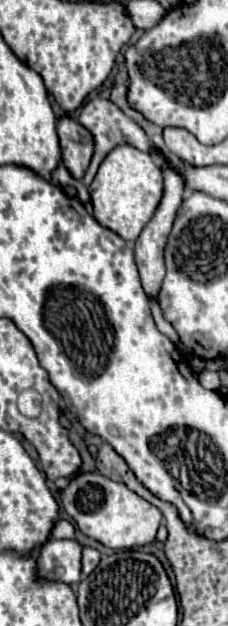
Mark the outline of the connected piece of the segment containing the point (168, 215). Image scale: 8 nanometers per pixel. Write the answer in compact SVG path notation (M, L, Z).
M162 165L164 169L164 197L162 197L162 203L160 207L156 209L154 217L148 221L148 225L142 229L136 245L134 245L134 259L136 259L136 265L138 265L138 273L140 273L140 279L142 279L142 287L144 287L144 293L148 297L158 297L158 291L160 291L160 285L162 285L162 279L164 279L164 245L166 245L166 239L172 231L172 223L174 223L174 217L176 217L176 211L182 203L182 193L184 193L184 179L180 173L176 173L174 169L170 169L168 165Z

